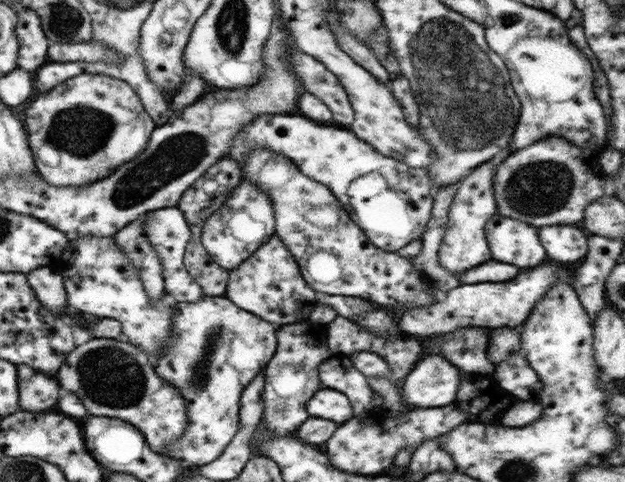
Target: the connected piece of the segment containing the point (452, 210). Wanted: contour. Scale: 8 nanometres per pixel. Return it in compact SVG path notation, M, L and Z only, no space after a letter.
M485 162L457 183L455 195L448 211L448 228L443 235L443 244L439 249L439 264L451 274L459 277L459 272L481 265L492 259L487 245L486 223L497 211L497 200L493 190L493 177L499 163Z

